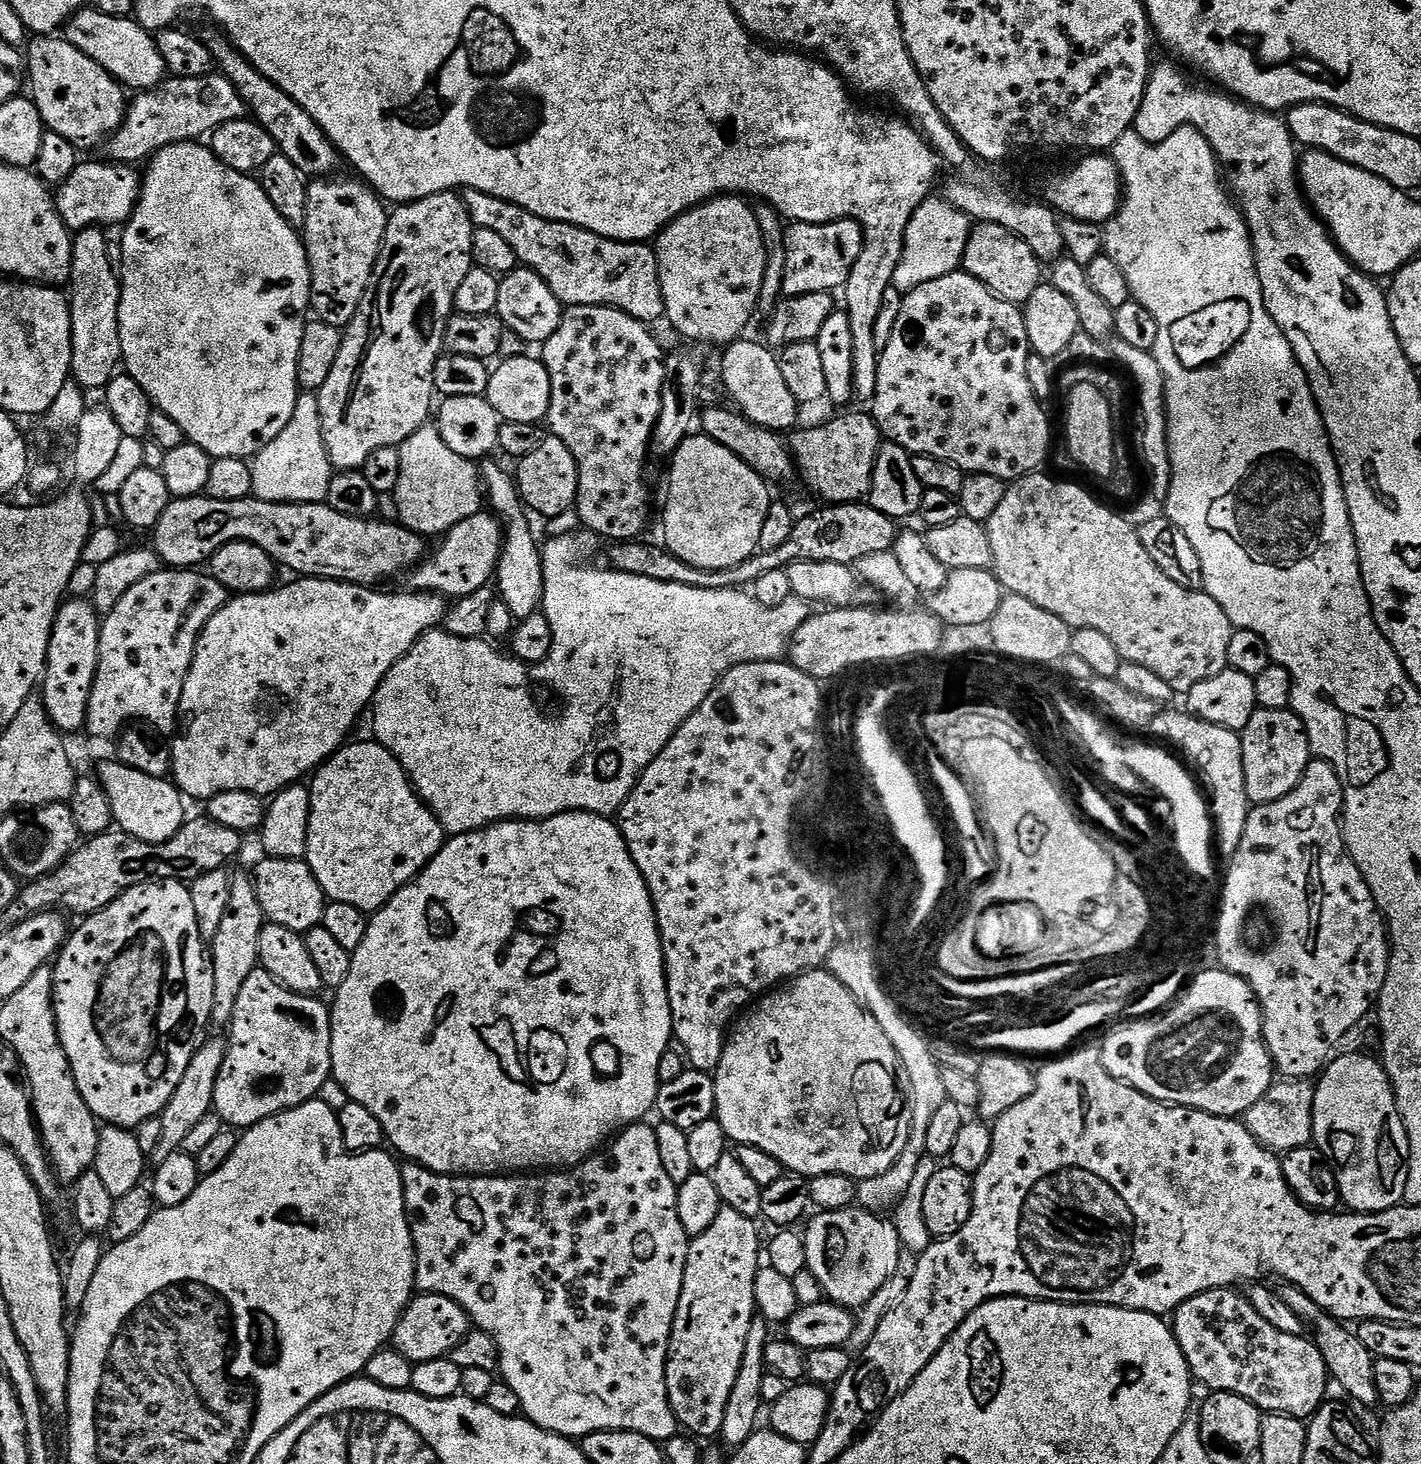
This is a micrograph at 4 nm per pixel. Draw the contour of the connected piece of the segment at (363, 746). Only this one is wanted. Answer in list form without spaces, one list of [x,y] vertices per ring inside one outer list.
[[[367,738],[361,744],[345,743],[339,752],[316,769],[311,777],[310,826],[306,857],[314,878],[322,886],[325,897],[332,902],[358,906],[366,914],[375,914],[419,876],[420,871],[444,849],[446,833],[436,813],[412,787],[407,772],[381,744]]]

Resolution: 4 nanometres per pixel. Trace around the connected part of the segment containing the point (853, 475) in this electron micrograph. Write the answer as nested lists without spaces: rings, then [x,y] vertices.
[[[867,411],[864,412],[848,412],[845,416],[840,416],[837,420],[832,420],[829,424],[820,424],[817,428],[808,428],[805,432],[797,431],[796,437],[791,437],[790,447],[792,450],[793,456],[796,458],[796,466],[798,469],[799,479],[802,481],[805,480],[808,483],[808,488],[816,496],[821,496],[821,501],[827,502],[828,504],[854,504],[857,503],[867,493],[868,485],[872,483],[872,467],[876,461],[876,452],[880,449],[882,443],[882,437],[880,435],[880,429],[876,427],[875,420],[872,419],[871,415]]]

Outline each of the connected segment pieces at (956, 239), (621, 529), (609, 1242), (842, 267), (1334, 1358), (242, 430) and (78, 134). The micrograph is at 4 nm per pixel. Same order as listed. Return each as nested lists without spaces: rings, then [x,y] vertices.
[[[929,198],[914,210],[910,222],[906,226],[902,258],[894,270],[892,287],[900,293],[907,294],[922,282],[934,282],[938,278],[946,278],[946,274],[961,271],[966,242],[970,238],[974,224],[962,210],[958,210],[947,198]]]
[[[602,306],[569,307],[563,318],[560,319],[558,330],[550,334],[550,338],[542,345],[542,359],[544,368],[550,374],[550,406],[546,424],[549,424],[551,435],[558,437],[568,447],[570,454],[574,454],[574,462],[578,466],[578,490],[574,505],[575,515],[580,515],[580,520],[585,529],[597,538],[605,536],[612,542],[623,542],[643,537],[648,528],[648,515],[652,512],[652,504],[648,501],[648,484],[644,481],[644,463],[650,457],[652,431],[658,422],[658,414],[662,410],[662,390],[664,380],[670,375],[669,369],[664,369],[664,348],[656,341],[656,336],[651,332],[649,325],[643,320],[636,320],[617,308],[603,308]]]
[[[651,1123],[632,1124],[599,1154],[593,1154],[575,1168],[567,1170],[548,1170],[543,1174],[443,1176],[420,1164],[408,1162],[401,1167],[400,1173],[416,1247],[417,1289],[421,1293],[433,1292],[458,1302],[458,1306],[466,1310],[469,1321],[479,1331],[494,1338],[500,1355],[499,1375],[504,1375],[501,1376],[503,1383],[518,1394],[518,1402],[527,1419],[539,1428],[569,1438],[583,1438],[595,1432],[637,1432],[651,1440],[667,1442],[677,1435],[678,1421],[670,1406],[666,1386],[666,1362],[672,1323],[682,1294],[690,1237],[686,1230],[682,1230],[682,1218],[678,1218],[678,1185],[672,1181],[670,1174],[666,1174],[666,1170],[662,1170],[656,1129]]]
[[[831,220],[829,224],[789,223],[784,229],[786,270],[784,296],[835,293],[850,278],[854,262],[864,245],[864,229],[853,220]]]
[[[1284,1284],[1279,1289],[1279,1293],[1282,1302],[1286,1302],[1286,1306],[1290,1306],[1290,1310],[1294,1310],[1294,1314],[1298,1314],[1298,1318],[1302,1318],[1311,1331],[1312,1328],[1316,1331],[1314,1343],[1326,1362],[1328,1375],[1342,1385],[1347,1399],[1349,1401],[1357,1400],[1358,1403],[1365,1404],[1368,1408],[1377,1407],[1380,1404],[1380,1395],[1378,1386],[1374,1386],[1376,1360],[1370,1354],[1370,1350],[1366,1350],[1366,1346],[1362,1346],[1355,1331],[1351,1327],[1345,1326],[1336,1317],[1329,1316],[1323,1308],[1318,1307],[1306,1293],[1295,1288],[1293,1284]]]
[[[187,142],[168,145],[158,149],[147,161],[140,182],[140,201],[132,211],[132,217],[123,225],[124,265],[119,265],[121,304],[118,312],[120,327],[122,364],[127,375],[141,384],[159,411],[165,412],[178,426],[182,426],[185,437],[191,443],[206,450],[210,457],[241,458],[255,457],[278,434],[284,424],[290,422],[292,405],[298,395],[298,354],[300,333],[310,316],[310,273],[308,252],[302,246],[302,236],[286,224],[282,214],[274,210],[274,202],[266,198],[259,183],[251,175],[230,169],[212,152],[204,142]]]
[[[56,34],[37,35],[26,48],[27,70],[32,83],[30,96],[36,101],[47,131],[62,134],[62,138],[75,144],[77,149],[84,150],[95,144],[103,145],[119,130],[126,111],[125,89],[67,38]]]

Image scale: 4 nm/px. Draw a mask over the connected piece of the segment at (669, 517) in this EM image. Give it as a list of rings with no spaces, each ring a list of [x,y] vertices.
[[[693,434],[676,447],[670,457],[672,469],[668,472],[668,505],[664,508],[664,540],[668,551],[682,562],[698,566],[702,570],[726,570],[746,562],[756,555],[762,538],[762,522],[766,522],[766,510],[774,503],[768,493],[769,485],[733,452],[726,450],[717,440],[703,434]]]

